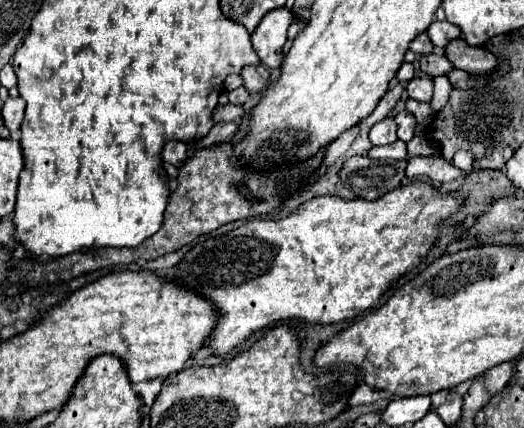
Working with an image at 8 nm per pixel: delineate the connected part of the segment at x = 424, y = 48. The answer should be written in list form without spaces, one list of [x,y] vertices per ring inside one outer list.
[[[423,32],[423,34],[419,34],[413,42],[411,42],[411,46],[409,46],[415,54],[431,54],[433,52],[433,44],[431,44],[431,40],[429,40],[429,36]]]

